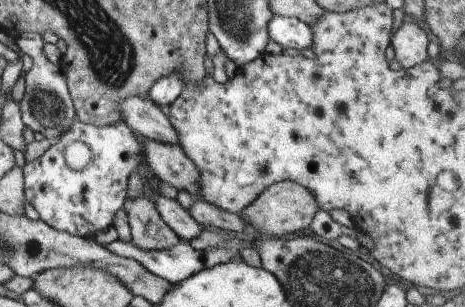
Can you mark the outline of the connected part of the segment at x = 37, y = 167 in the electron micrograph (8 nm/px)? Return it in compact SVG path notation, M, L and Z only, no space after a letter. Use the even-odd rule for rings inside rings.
M76 118L65 134L36 160L22 166L24 200L39 214L39 218L61 232L71 236L93 240L93 233L112 227L112 219L125 202L127 180L131 173L140 170L144 155L137 138L125 123L93 126L83 124ZM71 144L83 144L89 150L89 161L83 168L69 168L65 162L65 148Z

